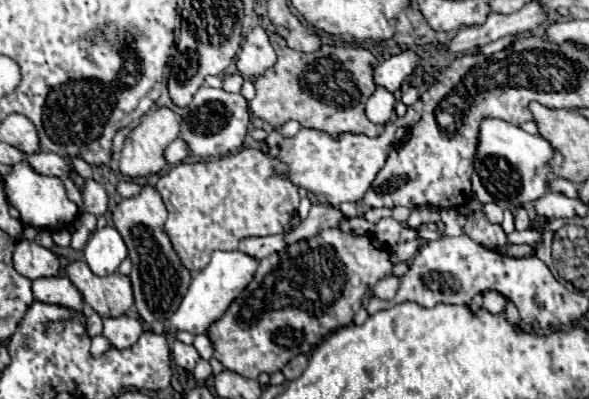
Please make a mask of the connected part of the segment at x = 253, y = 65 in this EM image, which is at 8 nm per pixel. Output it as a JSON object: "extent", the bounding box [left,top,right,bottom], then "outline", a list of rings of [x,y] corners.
{"extent":[237,26,277,78],"outline":[[[257,26],[249,32],[241,52],[237,54],[237,70],[245,78],[255,78],[263,74],[269,66],[273,66],[275,60],[277,56],[273,46],[269,44],[267,32],[261,26]]]}

